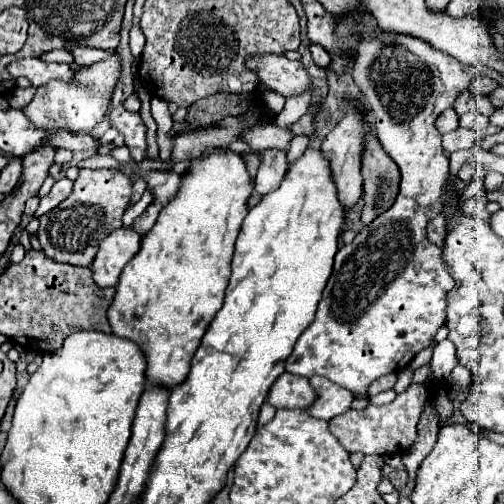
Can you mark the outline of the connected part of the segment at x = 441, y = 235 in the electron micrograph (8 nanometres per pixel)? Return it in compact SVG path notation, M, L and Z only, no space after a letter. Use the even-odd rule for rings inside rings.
M435 215L429 223L427 223L427 239L431 243L435 243L437 247L443 247L443 239L445 239L445 219L443 215Z

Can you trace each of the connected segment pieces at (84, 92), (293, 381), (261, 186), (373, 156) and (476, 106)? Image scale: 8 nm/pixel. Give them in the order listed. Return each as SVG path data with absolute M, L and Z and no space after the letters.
M111 55L105 61L99 61L91 67L85 67L79 71L75 77L75 83L63 83L63 81L49 81L41 87L37 87L37 93L33 101L23 107L27 119L35 123L35 127L41 129L69 129L73 133L93 129L99 125L109 109L111 103L111 93L115 87L115 81L119 77L121 65L119 65L119 55Z
M283 373L273 383L267 401L275 409L307 409L311 399L315 399L315 393L311 391L307 377Z
M263 151L261 157L263 163L255 177L255 191L259 195L267 195L281 185L283 175L287 171L287 159L283 151Z
M365 131L365 145L363 145L363 215L361 221L367 225L375 217L379 217L383 211L387 211L399 193L399 167L397 163L383 151L379 139L373 135L373 131Z
M475 93L475 97L471 99L471 109L473 109L473 111L479 111L479 113L483 113L483 115L491 115L497 107L493 107L493 105L491 105L489 95Z

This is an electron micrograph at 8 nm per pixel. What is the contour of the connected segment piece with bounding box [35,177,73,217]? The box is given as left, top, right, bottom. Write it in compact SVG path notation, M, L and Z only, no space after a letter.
M63 177L63 179L59 179L53 187L51 187L51 193L47 195L47 197L43 197L41 199L41 203L39 203L39 209L37 209L37 217L41 217L41 215L45 215L47 211L51 211L51 209L55 209L61 201L65 201L69 195L71 195L71 191L73 191L73 183L67 179L67 177Z

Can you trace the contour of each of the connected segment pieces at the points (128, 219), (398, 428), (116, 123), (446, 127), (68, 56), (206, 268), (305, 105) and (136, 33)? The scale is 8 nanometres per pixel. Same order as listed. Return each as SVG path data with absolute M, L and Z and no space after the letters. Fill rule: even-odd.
M146 189L141 199L134 204L132 207L127 209L123 215L122 222L125 228L129 228L133 225L134 220L145 211L153 200L151 191Z
M411 385L401 395L397 395L389 405L367 405L361 411L349 409L343 415L337 415L329 421L331 433L339 443L351 453L361 451L365 455L389 455L389 453L407 453L417 439L417 421L427 399L427 389L423 385Z
M119 105L109 113L109 127L117 129L119 135L123 135L125 147L131 151L131 163L147 159L147 129L139 113L129 113L123 105Z
M445 109L439 117L437 117L437 129L439 129L439 133L449 133L449 131L453 131L453 129L457 129L457 125L459 125L459 115L453 111L453 109Z
M59 49L59 51L51 51L51 55L43 55L43 61L63 61L63 63L73 63L75 57L71 51L67 49Z
M219 149L195 159L183 175L179 195L159 213L155 227L141 241L141 251L125 265L115 287L113 303L107 309L107 319L113 335L129 339L141 347L147 361L145 377L151 385L173 389L187 379L191 357L195 355L211 319L223 305L223 291L231 275L233 245L241 221L247 215L247 197L251 193L253 179L247 175L239 153Z
M293 95L293 97L287 97L283 111L275 117L275 123L277 123L279 127L289 129L293 121L297 121L301 115L307 113L307 109L309 109L309 101L311 101L309 95L299 95L299 97Z
M133 25L131 29L131 41L129 41L129 47L131 47L131 53L135 59L141 57L141 51L143 51L143 33L139 31L139 25Z

